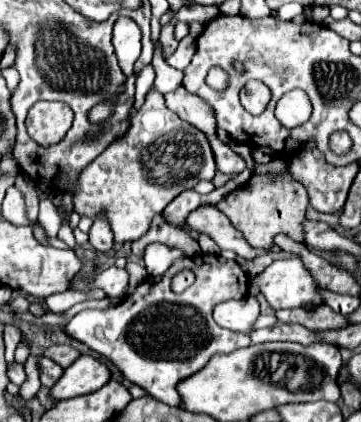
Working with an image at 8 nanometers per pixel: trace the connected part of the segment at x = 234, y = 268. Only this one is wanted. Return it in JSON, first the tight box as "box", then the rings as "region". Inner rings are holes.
{"box":[63,254,251,406],"region":[[[197,254],[193,258],[185,256],[175,260],[159,280],[139,284],[127,300],[105,310],[79,312],[69,320],[63,332],[111,360],[129,382],[145,388],[147,394],[169,406],[181,406],[181,398],[175,388],[179,380],[201,370],[213,354],[233,352],[251,344],[249,334],[219,328],[211,318],[217,302],[247,296],[247,286],[249,276],[243,272],[241,292],[241,268],[235,260],[227,262],[221,256],[211,258],[209,254]],[[179,268],[193,268],[195,282],[181,294],[175,294],[171,292],[169,282]]]}

